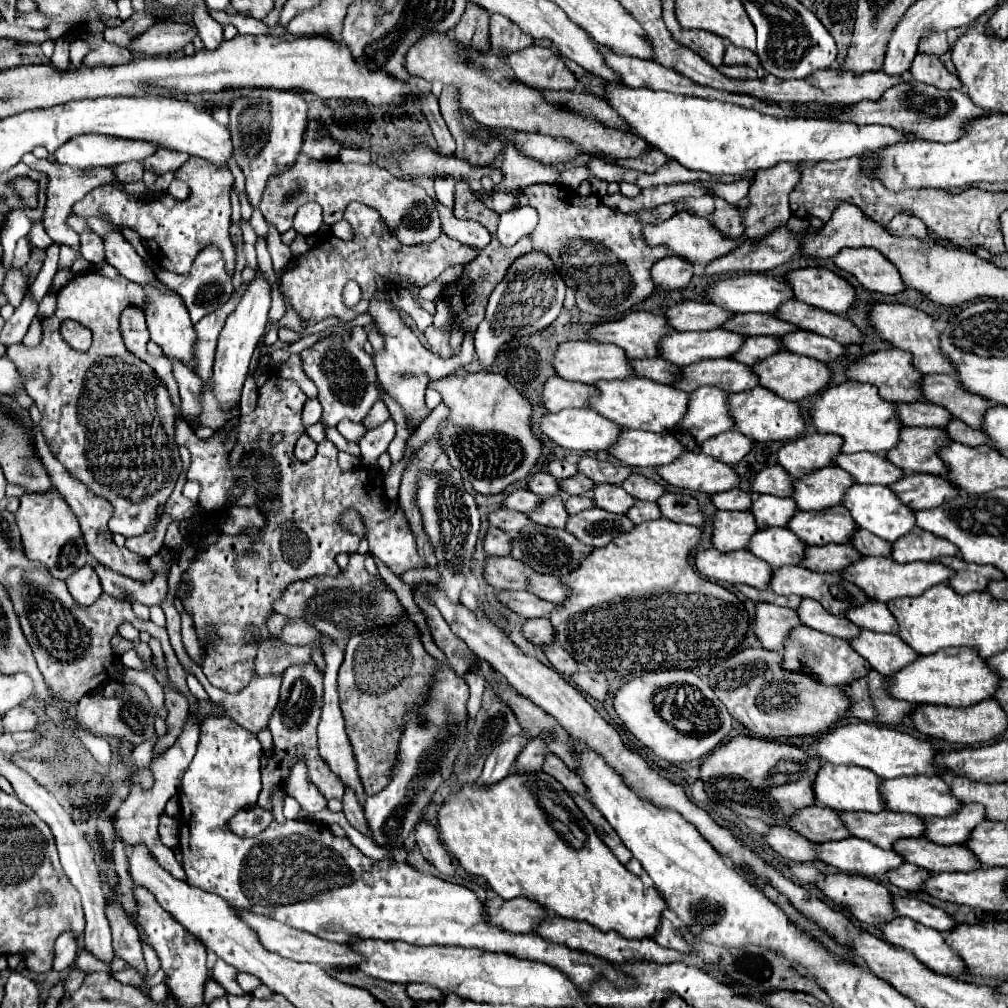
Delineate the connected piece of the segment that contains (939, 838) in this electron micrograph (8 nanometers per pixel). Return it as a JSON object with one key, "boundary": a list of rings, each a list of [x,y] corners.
{"boundary":[[[964,804],[958,814],[950,818],[924,818],[924,838],[936,844],[964,844],[978,822],[982,822],[984,806]]]}

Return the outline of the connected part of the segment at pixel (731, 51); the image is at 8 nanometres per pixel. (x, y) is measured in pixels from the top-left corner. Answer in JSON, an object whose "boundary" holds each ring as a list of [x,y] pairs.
{"boundary":[[[726,44],[726,52],[724,52],[724,64],[726,66],[734,66],[734,64],[746,64],[752,68],[758,68],[758,56],[746,48],[738,48],[734,44]]]}

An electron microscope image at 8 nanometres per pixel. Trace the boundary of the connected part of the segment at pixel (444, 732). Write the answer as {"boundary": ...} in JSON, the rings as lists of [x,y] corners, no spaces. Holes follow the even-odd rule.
{"boundary":[[[418,586],[414,590],[416,604],[424,610],[428,618],[428,628],[432,632],[432,638],[436,640],[438,648],[446,654],[452,668],[442,668],[436,674],[436,682],[430,692],[428,704],[416,708],[406,716],[406,728],[400,740],[398,750],[398,764],[394,768],[394,776],[390,784],[376,796],[366,798],[364,802],[364,816],[368,822],[370,838],[380,848],[402,848],[408,834],[414,830],[414,826],[420,820],[422,810],[426,810],[432,794],[438,790],[438,786],[444,782],[440,776],[440,768],[452,768],[454,758],[458,754],[458,746],[462,746],[468,738],[468,720],[466,720],[466,702],[468,702],[468,686],[462,680],[462,674],[466,674],[472,666],[472,660],[476,658],[470,648],[454,636],[442,614],[428,602],[424,596],[428,588]],[[418,718],[426,720],[426,726],[418,724]]]}

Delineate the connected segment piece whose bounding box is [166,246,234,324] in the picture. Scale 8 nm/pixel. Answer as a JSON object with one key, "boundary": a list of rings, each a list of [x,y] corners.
{"boundary":[[[206,246],[202,250],[202,254],[198,254],[198,258],[194,260],[194,266],[190,268],[188,274],[182,274],[180,276],[180,274],[166,272],[166,286],[170,286],[172,290],[176,290],[182,296],[182,300],[184,300],[184,304],[186,304],[186,308],[188,308],[190,318],[192,318],[194,324],[200,318],[204,318],[206,314],[214,312],[218,306],[226,304],[228,298],[234,292],[232,276],[228,274],[226,264],[222,262],[222,254],[220,254],[220,250],[216,246]]]}

